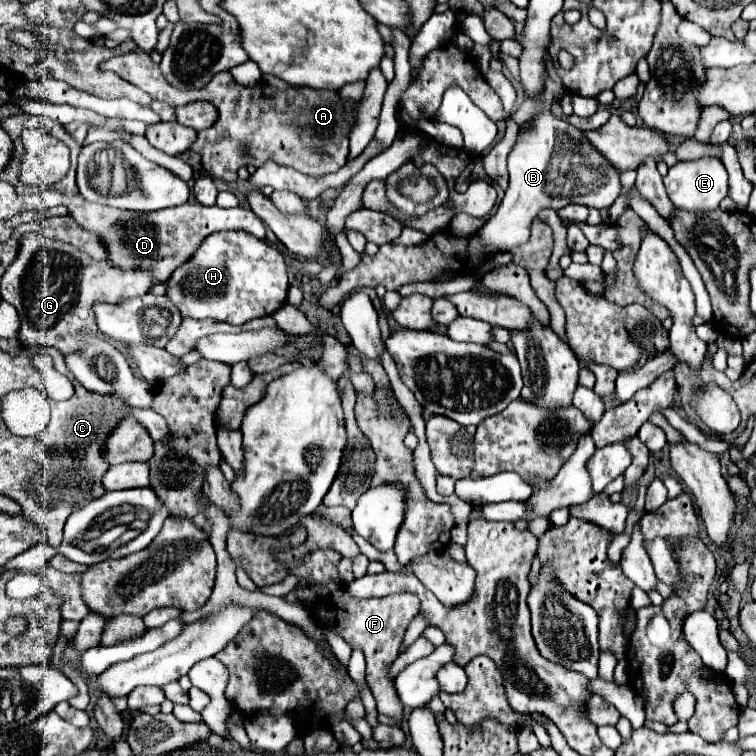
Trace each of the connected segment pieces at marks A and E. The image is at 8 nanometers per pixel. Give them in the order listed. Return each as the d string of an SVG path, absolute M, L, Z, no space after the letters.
M142 48L110 58L108 68L148 92L154 100L164 100L172 106L182 106L190 100L208 100L218 108L220 116L216 124L198 134L198 140L192 144L192 150L202 156L202 166L212 178L232 182L232 174L236 174L240 166L246 166L246 158L240 154L240 146L246 144L250 156L250 142L250 164L262 166L266 160L274 160L312 178L338 172L348 158L348 132L354 124L356 104L340 98L332 90L290 86L286 92L282 92L272 86L264 88L264 84L246 88L234 82L228 72L216 74L204 88L178 90L164 80L160 66L154 64Z
M700 158L696 162L678 162L672 166L664 178L664 186L668 192L668 198L678 210L688 212L710 212L716 210L728 194L728 174L724 164L718 158Z

